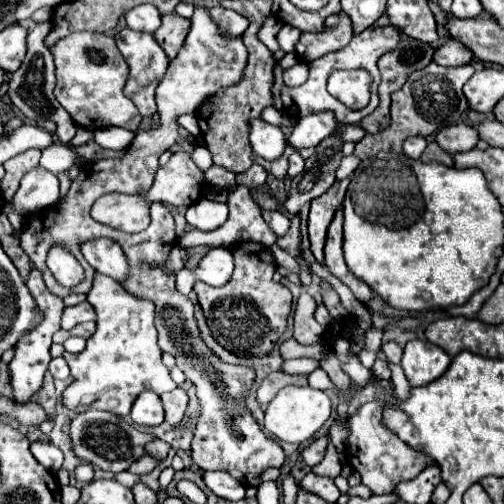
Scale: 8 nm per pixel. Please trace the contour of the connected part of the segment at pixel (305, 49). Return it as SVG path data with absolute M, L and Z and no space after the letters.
M340 11L340 15L330 15L326 17L328 31L322 33L302 33L298 43L296 43L296 53L302 61L312 63L314 59L330 53L330 51L338 51L342 47L348 45L348 41L352 39L352 23L350 19L344 15L344 11Z

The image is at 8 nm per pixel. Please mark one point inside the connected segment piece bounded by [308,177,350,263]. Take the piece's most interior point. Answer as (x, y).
(321, 211)

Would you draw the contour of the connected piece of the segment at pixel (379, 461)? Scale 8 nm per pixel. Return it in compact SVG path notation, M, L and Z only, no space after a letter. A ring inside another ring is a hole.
M370 401L362 405L354 415L348 417L348 447L346 455L352 463L362 465L362 483L372 489L374 495L384 495L392 493L394 487L402 481L410 481L422 473L432 459L420 451L414 451L412 447L404 445L400 439L396 439L394 433L390 433L382 425L382 413L380 413L380 403Z

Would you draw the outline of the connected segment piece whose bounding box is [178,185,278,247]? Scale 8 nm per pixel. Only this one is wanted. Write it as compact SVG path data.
M232 187L230 195L228 195L228 207L230 207L230 215L228 221L218 227L216 231L196 231L196 229L188 229L180 239L178 245L182 247L196 247L196 245L208 245L208 247L234 247L238 243L246 243L246 241L254 241L260 243L264 247L270 247L272 243L276 243L276 235L270 231L270 227L266 225L266 221L262 219L260 207L256 205L256 201L250 195L248 187Z

